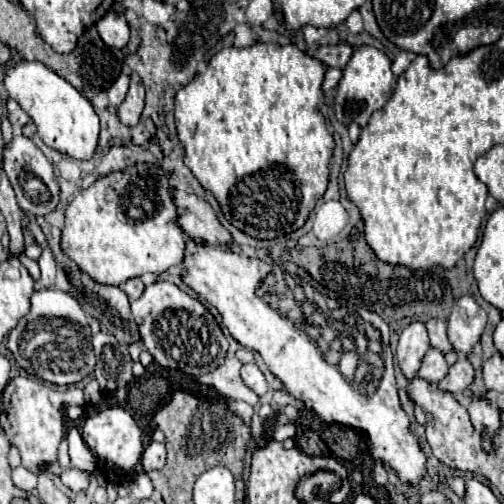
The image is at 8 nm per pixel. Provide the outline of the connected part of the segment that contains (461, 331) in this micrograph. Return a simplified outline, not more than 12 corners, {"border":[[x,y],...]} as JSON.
{"border":[[460,298],[448,320],[458,354],[478,344],[486,312],[474,298]]}

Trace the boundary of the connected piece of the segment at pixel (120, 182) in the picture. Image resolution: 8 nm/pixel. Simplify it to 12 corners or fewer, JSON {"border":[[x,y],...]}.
{"border":[[132,164],[66,206],[62,248],[122,284],[182,264],[168,172]]}

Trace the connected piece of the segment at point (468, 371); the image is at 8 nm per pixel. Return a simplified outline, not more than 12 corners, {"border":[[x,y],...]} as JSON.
{"border":[[460,358],[438,382],[440,390],[460,394],[474,382],[474,366]]}

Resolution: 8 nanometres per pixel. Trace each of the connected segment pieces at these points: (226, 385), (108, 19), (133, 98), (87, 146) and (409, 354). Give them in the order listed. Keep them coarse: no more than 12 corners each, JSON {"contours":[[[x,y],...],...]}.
{"contours":[[[228,356],[214,372],[198,380],[222,396],[260,400],[238,376],[238,358]],[[110,10],[96,24],[104,44],[122,48],[130,28],[122,12]],[[132,74],[128,94],[118,106],[118,118],[136,126],[144,110],[144,86]],[[42,62],[6,68],[4,84],[46,146],[94,156],[90,100]],[[424,322],[402,330],[396,358],[408,380],[430,348]]]}

